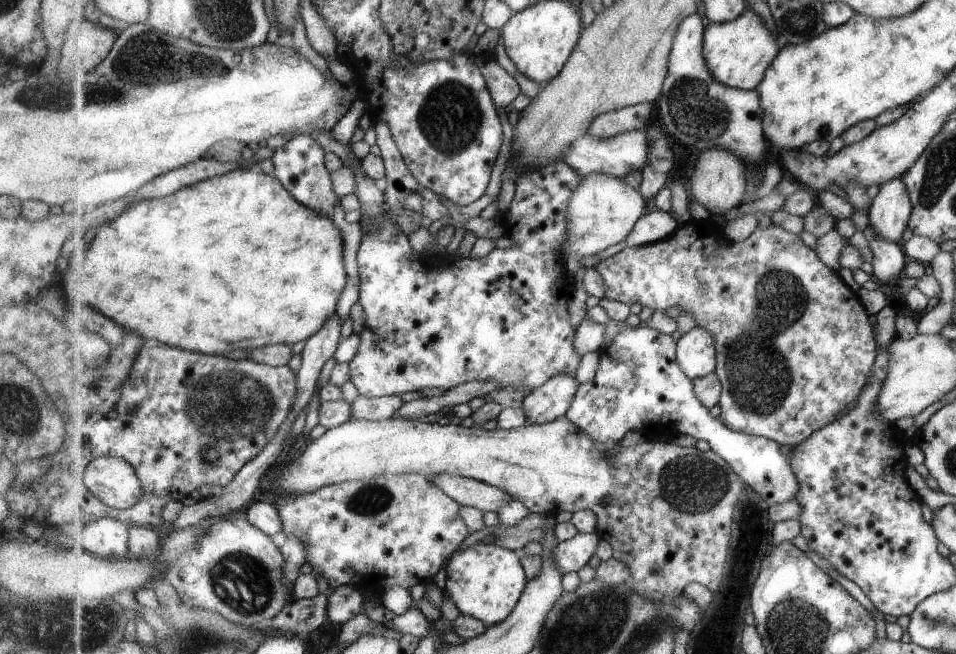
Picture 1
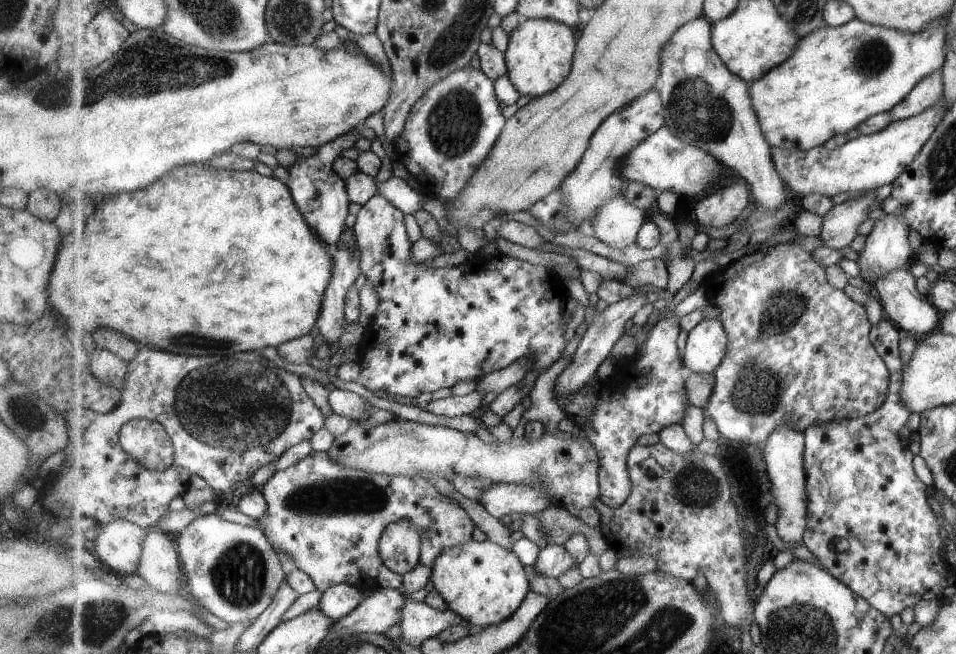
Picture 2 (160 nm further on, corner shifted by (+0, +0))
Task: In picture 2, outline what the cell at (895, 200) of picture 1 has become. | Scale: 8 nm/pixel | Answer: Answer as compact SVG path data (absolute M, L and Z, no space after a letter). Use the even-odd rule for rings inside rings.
M897 213L885 214L881 220L876 220L872 232L868 235L866 247L860 252L858 266L860 276L873 290L876 282L893 269L900 269L909 266L912 250L907 243L908 226L903 222L902 216Z

